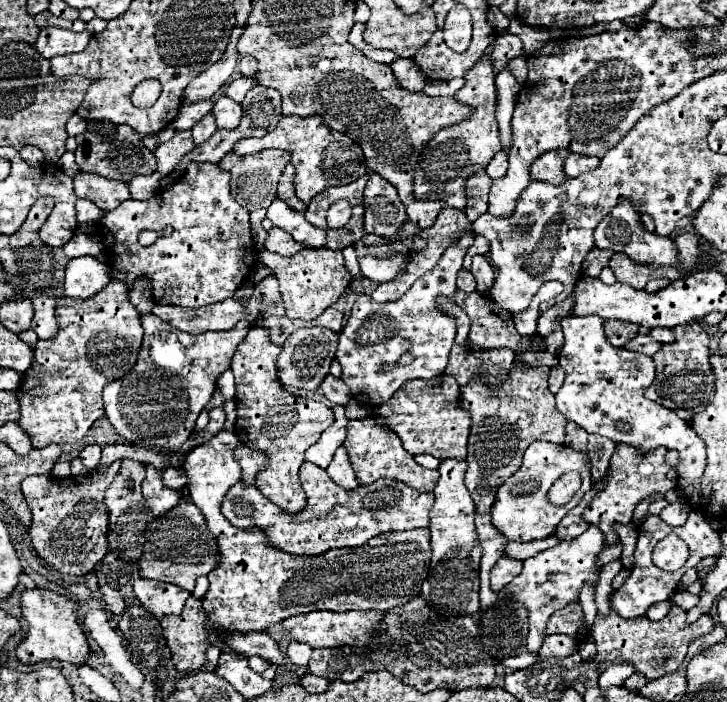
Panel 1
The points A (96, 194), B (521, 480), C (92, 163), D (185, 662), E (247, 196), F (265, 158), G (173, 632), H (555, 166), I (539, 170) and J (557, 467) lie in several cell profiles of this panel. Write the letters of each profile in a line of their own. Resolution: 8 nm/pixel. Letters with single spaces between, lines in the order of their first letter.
A
B J
C
D G
E F
H I

